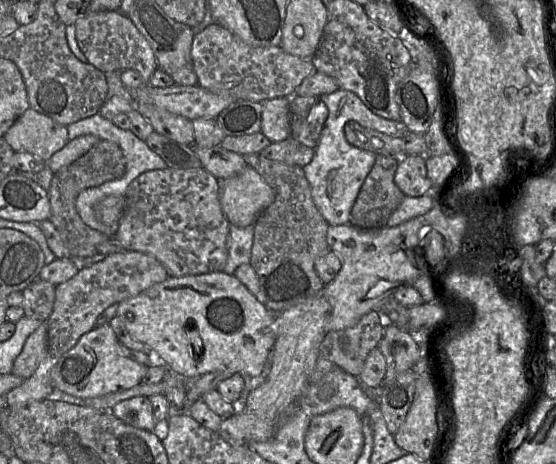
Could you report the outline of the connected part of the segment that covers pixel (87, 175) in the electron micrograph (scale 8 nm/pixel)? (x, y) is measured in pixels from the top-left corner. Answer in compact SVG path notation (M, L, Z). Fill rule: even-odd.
M101 140L84 155L54 174L48 190L51 207L49 219L59 232L70 258L83 259L95 256L98 254L97 247L110 238L90 228L82 221L75 207L77 196L87 188L97 187L105 182L120 179L125 174L125 171L126 160L121 148L113 142Z

